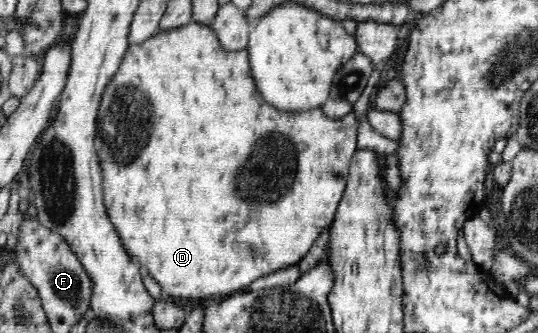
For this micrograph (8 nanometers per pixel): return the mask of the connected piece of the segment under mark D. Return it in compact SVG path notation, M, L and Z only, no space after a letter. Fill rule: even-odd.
M194 21L171 31L158 30L146 42L126 49L119 72L116 72L115 78L112 78L111 83L107 85L103 99L100 100L95 147L103 176L105 209L129 258L148 270L149 275L161 286L166 299L214 299L220 297L220 294L224 294L226 298L226 294L237 294L238 290L250 286L256 279L272 274L276 270L298 265L322 229L330 227L334 222L339 202L343 197L349 166L353 154L359 149L356 145L358 144L356 111L352 110L341 119L332 120L321 108L285 114L270 107L258 94L256 84L253 83L248 55L246 48L236 52L225 51L211 26L204 26ZM276 204L280 206L280 210L270 212L270 206Z

